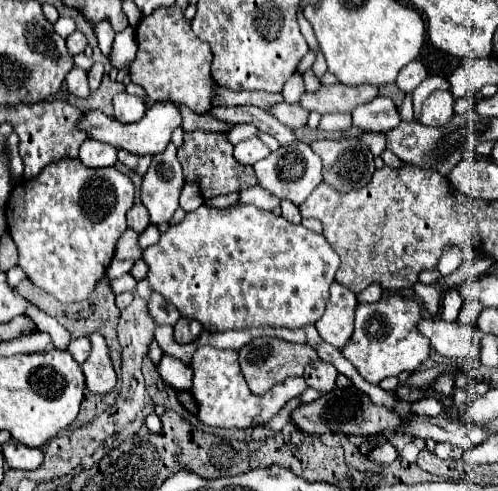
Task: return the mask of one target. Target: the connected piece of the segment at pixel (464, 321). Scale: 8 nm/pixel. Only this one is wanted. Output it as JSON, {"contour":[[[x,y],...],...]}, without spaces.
{"contour":[[[471,299],[471,301],[465,301],[463,303],[463,309],[459,313],[459,319],[457,323],[459,325],[477,325],[477,319],[481,315],[481,303],[477,299]]]}

